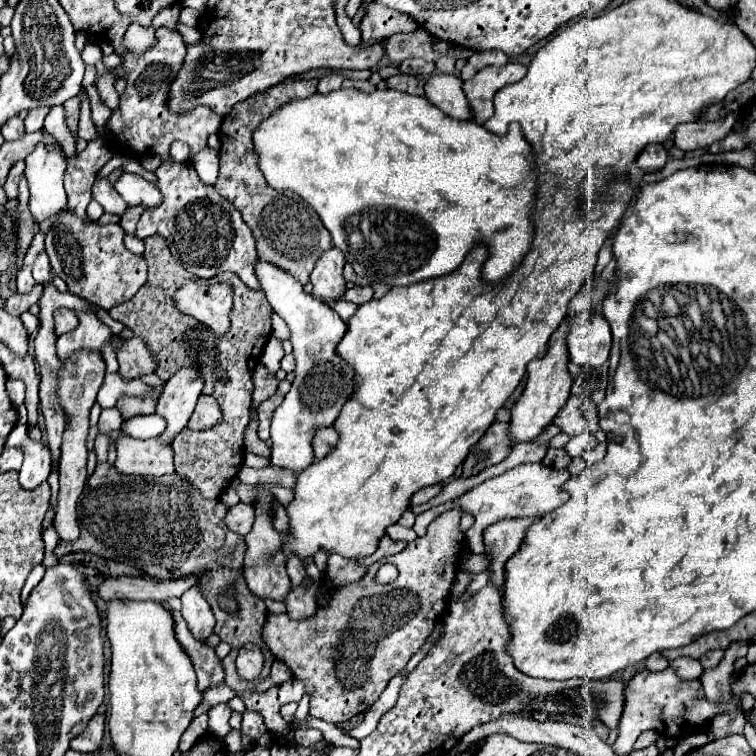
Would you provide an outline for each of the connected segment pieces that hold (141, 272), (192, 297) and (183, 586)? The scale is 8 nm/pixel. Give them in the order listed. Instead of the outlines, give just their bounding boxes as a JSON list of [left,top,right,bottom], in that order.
[[45,206,147,310],[173,282,233,336],[97,576,195,602]]

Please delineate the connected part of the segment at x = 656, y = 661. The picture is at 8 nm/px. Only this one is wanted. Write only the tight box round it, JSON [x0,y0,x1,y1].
[645,654,669,672]

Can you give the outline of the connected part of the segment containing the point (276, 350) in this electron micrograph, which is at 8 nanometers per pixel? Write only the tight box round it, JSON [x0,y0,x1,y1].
[261,338,285,374]

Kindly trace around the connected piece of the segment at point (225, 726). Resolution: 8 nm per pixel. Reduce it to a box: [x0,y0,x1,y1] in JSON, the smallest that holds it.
[207,703,231,736]

